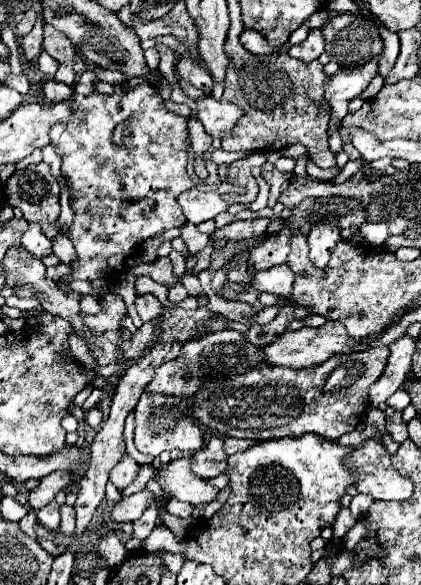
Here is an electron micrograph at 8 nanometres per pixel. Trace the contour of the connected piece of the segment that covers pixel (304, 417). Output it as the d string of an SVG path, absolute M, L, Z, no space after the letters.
M376 346L364 352L332 356L324 364L304 370L262 366L242 376L206 380L204 388L194 396L194 416L202 424L218 430L220 436L278 440L314 432L326 440L336 440L352 432L366 412L368 388L384 372L388 352L388 346Z

